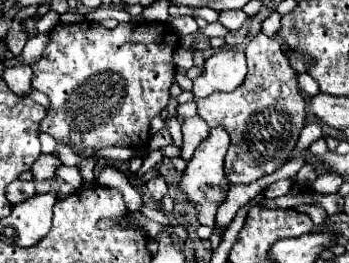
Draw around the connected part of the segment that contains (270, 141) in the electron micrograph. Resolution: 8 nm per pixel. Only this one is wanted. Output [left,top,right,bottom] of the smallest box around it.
[195,31,303,183]

